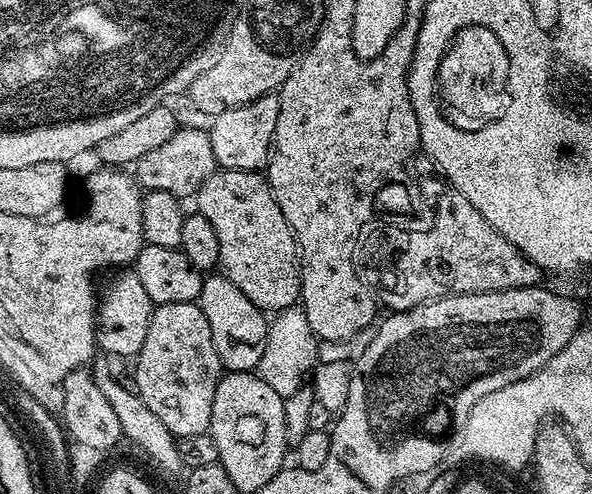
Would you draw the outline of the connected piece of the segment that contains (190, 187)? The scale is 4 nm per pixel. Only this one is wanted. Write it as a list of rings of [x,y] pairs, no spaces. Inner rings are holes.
[[[176,127],[173,138],[157,150],[149,150],[145,158],[133,165],[133,175],[140,189],[153,192],[168,192],[180,198],[194,197],[201,185],[217,171],[213,158],[213,142],[210,131],[199,128]]]

